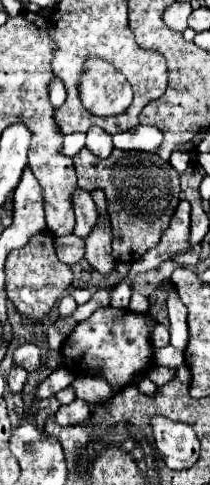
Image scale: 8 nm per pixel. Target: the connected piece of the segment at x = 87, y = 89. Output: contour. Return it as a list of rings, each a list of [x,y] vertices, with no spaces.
[[[89,59],[85,63],[85,75],[81,77],[79,93],[85,109],[99,117],[123,113],[133,99],[129,81],[121,77],[113,65],[101,59]]]

